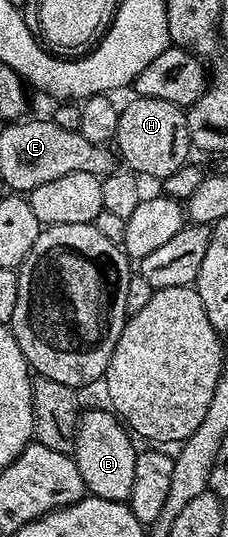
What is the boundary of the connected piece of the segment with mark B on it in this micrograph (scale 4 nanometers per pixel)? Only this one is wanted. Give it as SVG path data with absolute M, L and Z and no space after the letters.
M95 408L92 412L84 411L79 418L79 429L75 435L74 458L77 470L81 470L81 478L83 479L84 489L90 495L97 498L105 498L106 500L122 500L130 501L131 491L133 490L133 470L137 466L135 454L137 444L133 439L132 433L128 431L122 420L110 410Z

